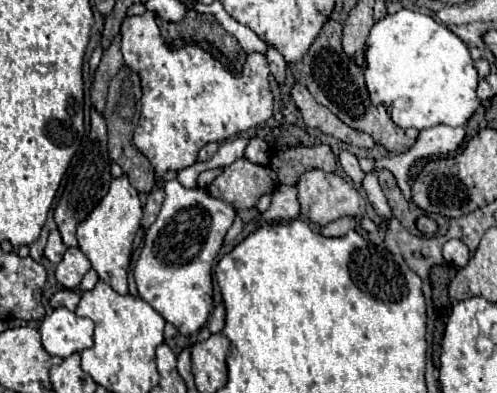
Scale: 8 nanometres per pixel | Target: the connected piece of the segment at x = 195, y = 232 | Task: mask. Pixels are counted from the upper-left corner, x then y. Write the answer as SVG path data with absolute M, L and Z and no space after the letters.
M178 180L166 182L166 200L156 222L146 230L144 248L134 268L140 298L184 336L194 336L206 324L212 300L212 264L224 236L234 222L236 208L212 198L206 190L184 188Z

